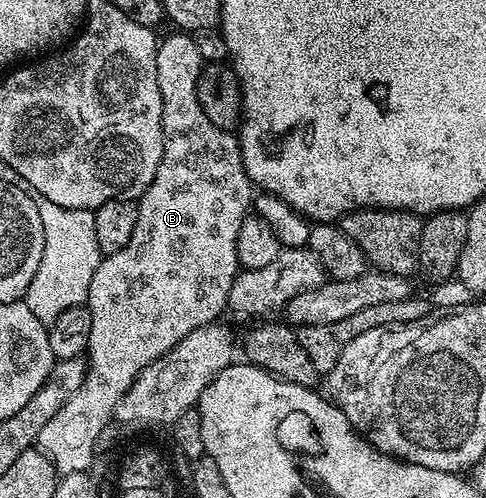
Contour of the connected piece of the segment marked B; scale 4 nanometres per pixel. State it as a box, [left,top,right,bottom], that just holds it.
[37,30,253,477]

